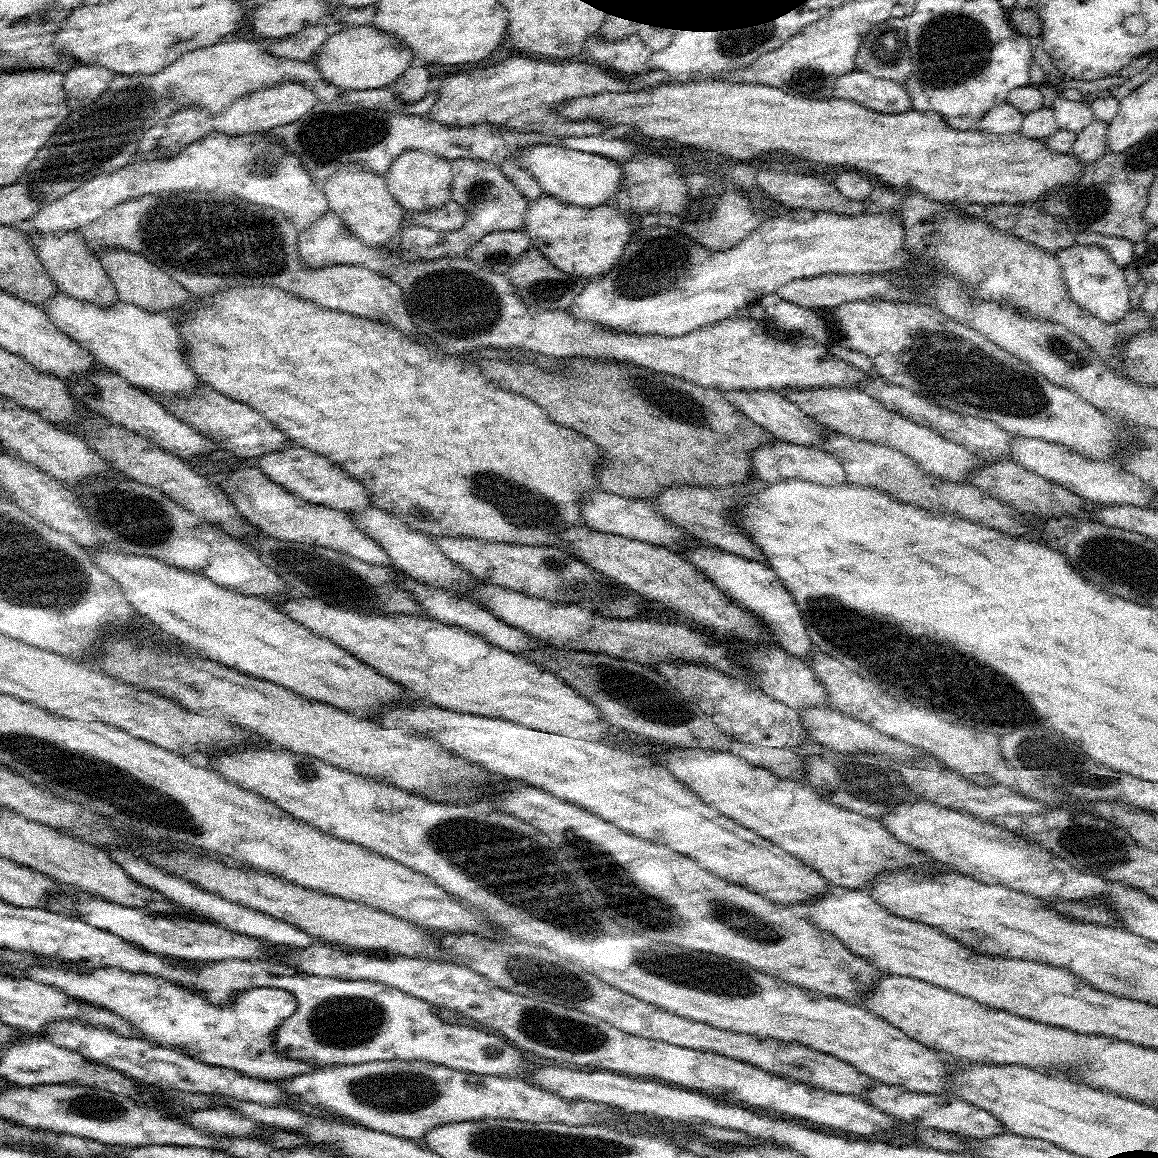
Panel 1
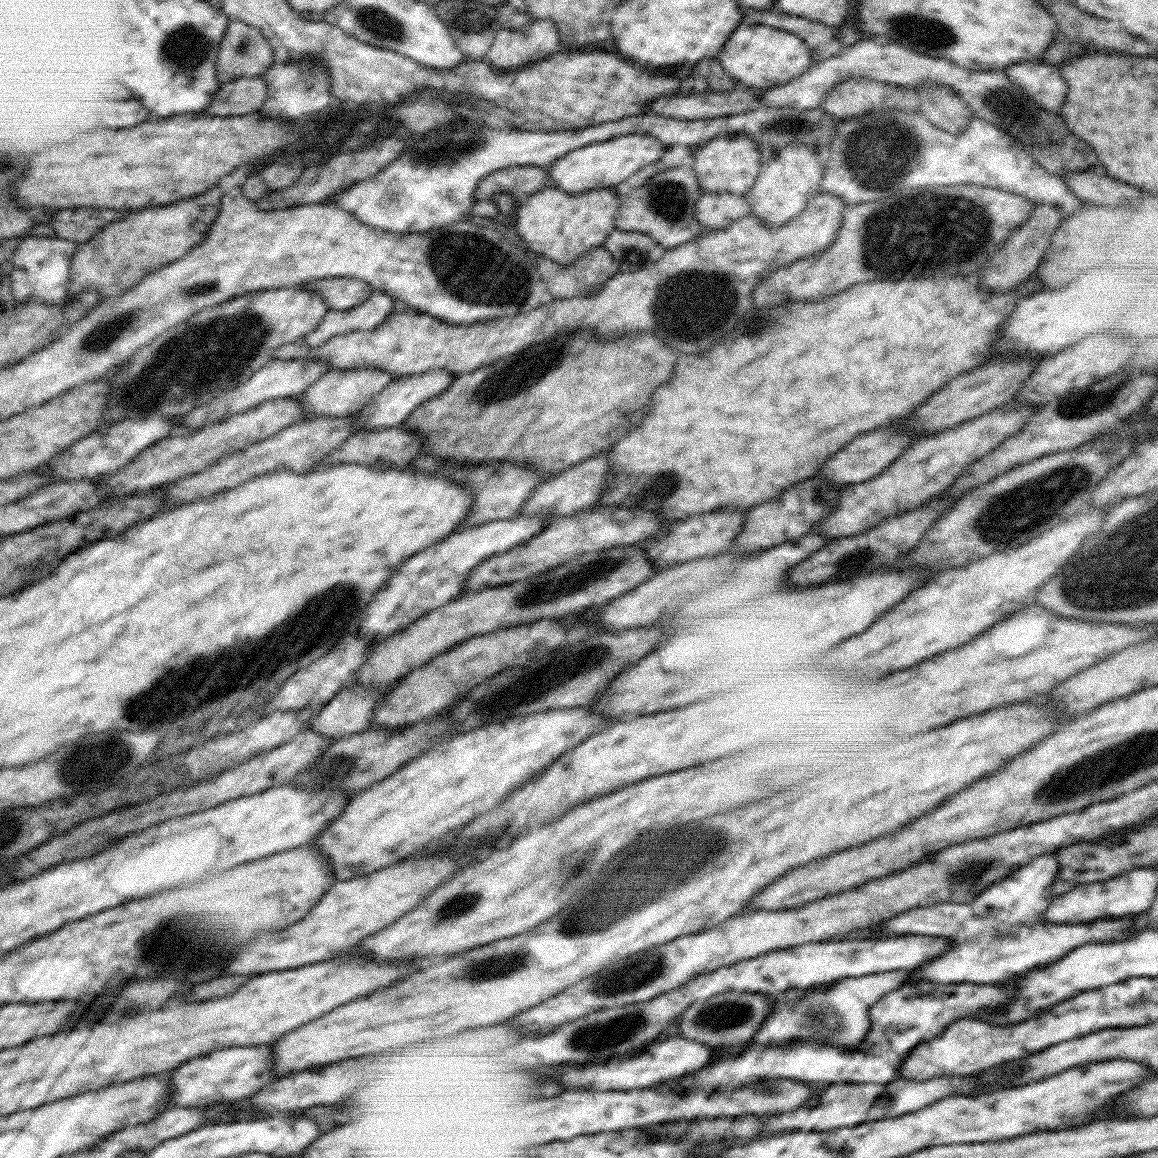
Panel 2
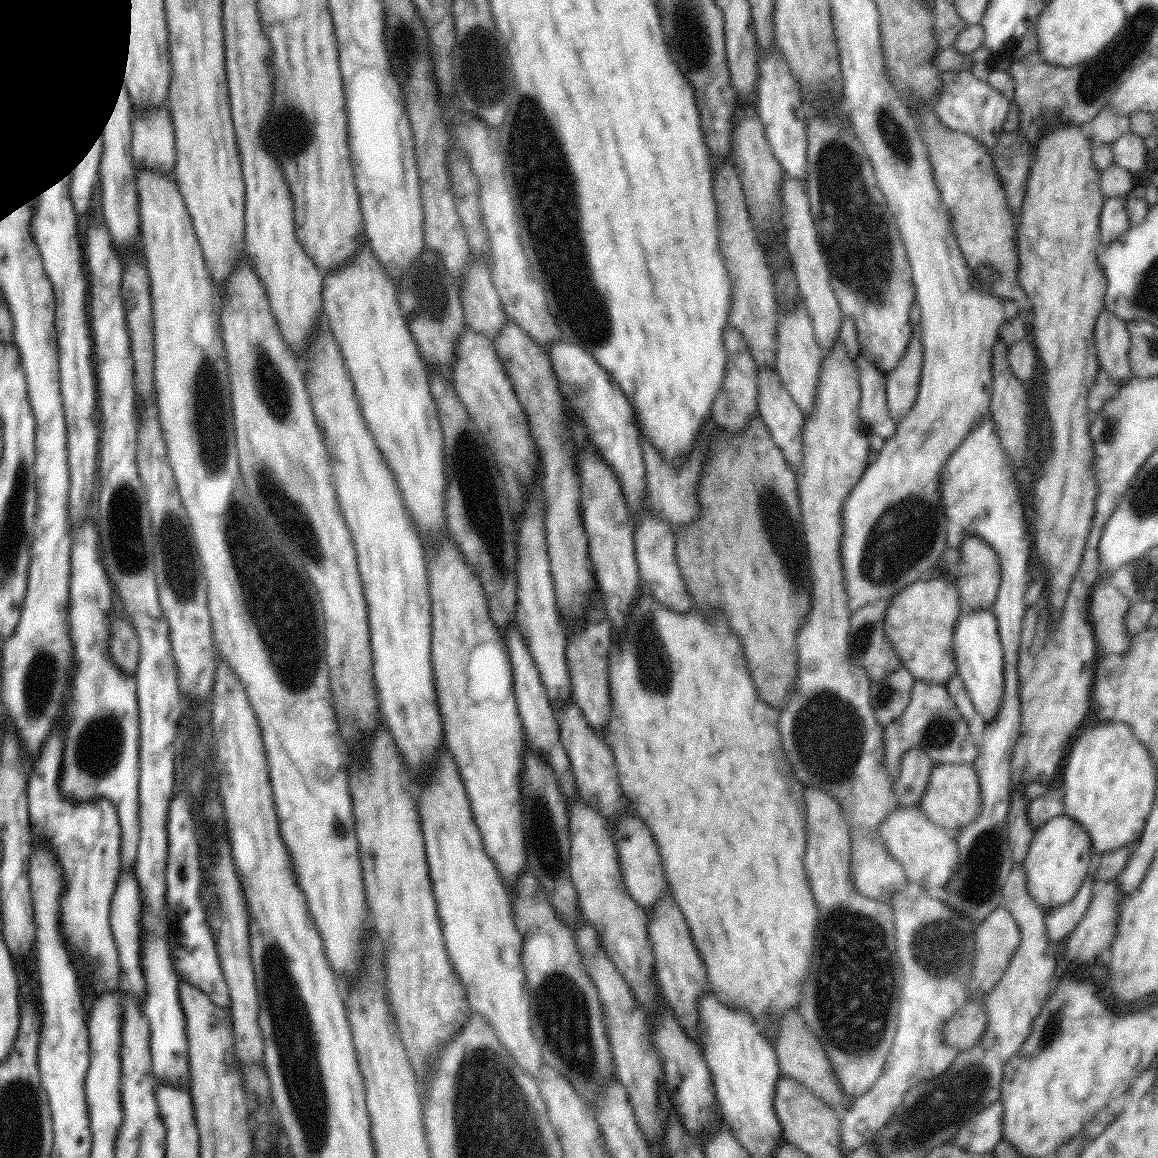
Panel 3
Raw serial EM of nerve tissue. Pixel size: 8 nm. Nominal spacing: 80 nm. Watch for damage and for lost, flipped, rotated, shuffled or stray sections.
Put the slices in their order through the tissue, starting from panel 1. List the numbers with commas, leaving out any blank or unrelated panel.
1, 3, 2

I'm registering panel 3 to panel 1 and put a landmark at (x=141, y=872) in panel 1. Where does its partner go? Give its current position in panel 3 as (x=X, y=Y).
(x=210, y=974)

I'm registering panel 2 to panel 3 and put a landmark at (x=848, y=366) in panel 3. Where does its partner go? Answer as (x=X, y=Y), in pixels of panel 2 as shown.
(x=321, y=351)

